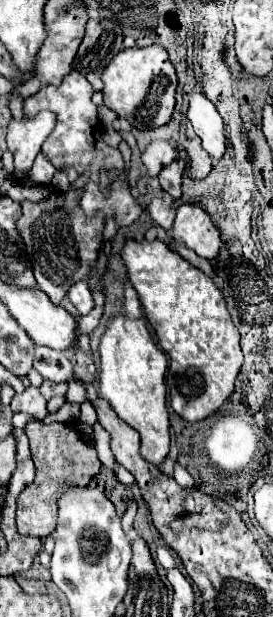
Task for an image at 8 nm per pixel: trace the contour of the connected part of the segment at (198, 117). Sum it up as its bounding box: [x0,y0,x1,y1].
[188,94,226,160]

